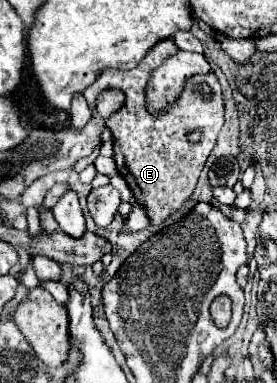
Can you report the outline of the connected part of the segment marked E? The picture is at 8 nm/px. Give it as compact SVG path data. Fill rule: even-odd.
M163 40L133 70L101 72L95 84L91 84L83 92L89 104L95 104L97 94L105 88L119 88L127 96L125 106L115 112L115 116L111 114L111 118L107 118L107 128L111 130L115 144L113 158L117 162L119 174L129 182L135 200L145 208L151 224L155 226L165 222L173 212L177 212L193 194L199 172L203 170L205 160L215 148L225 114L221 84L213 72L193 76L169 114L157 118L147 114L147 110L143 108L143 88L147 86L151 72L159 64L163 64L163 60L167 60L173 52L173 40Z

